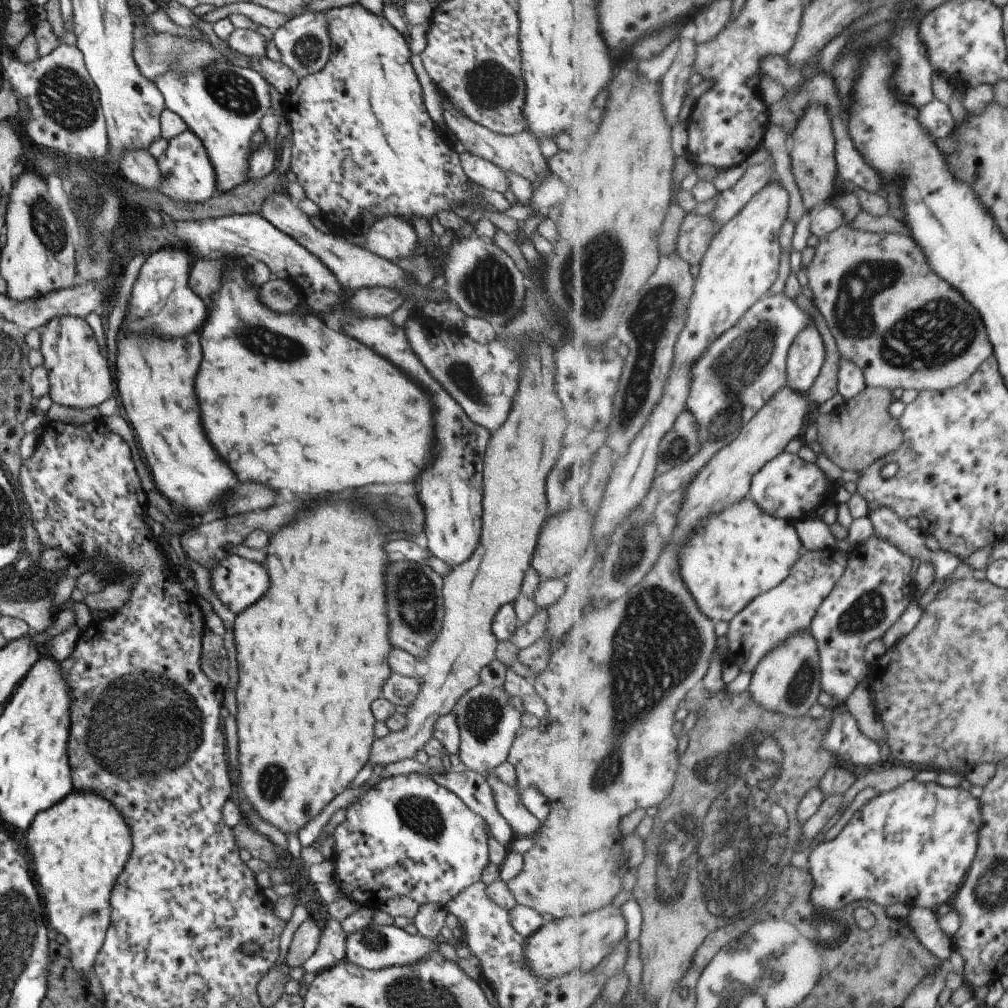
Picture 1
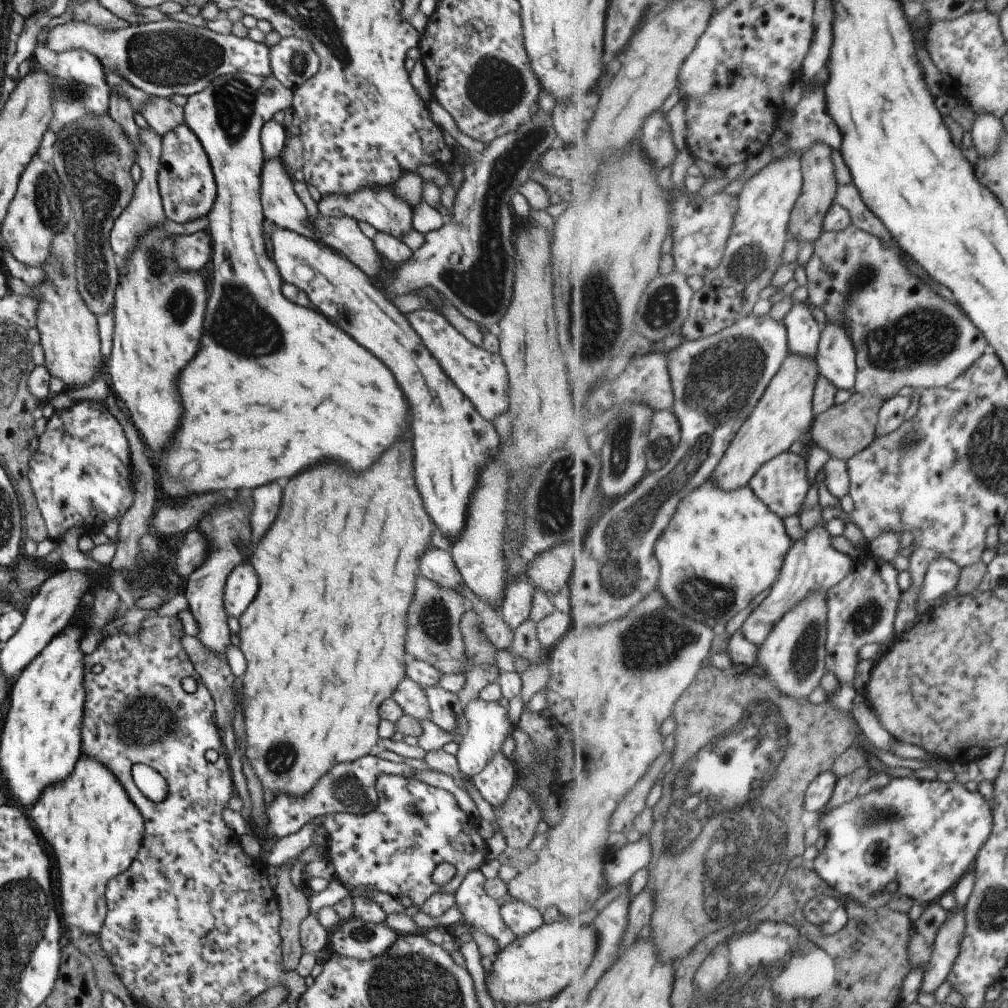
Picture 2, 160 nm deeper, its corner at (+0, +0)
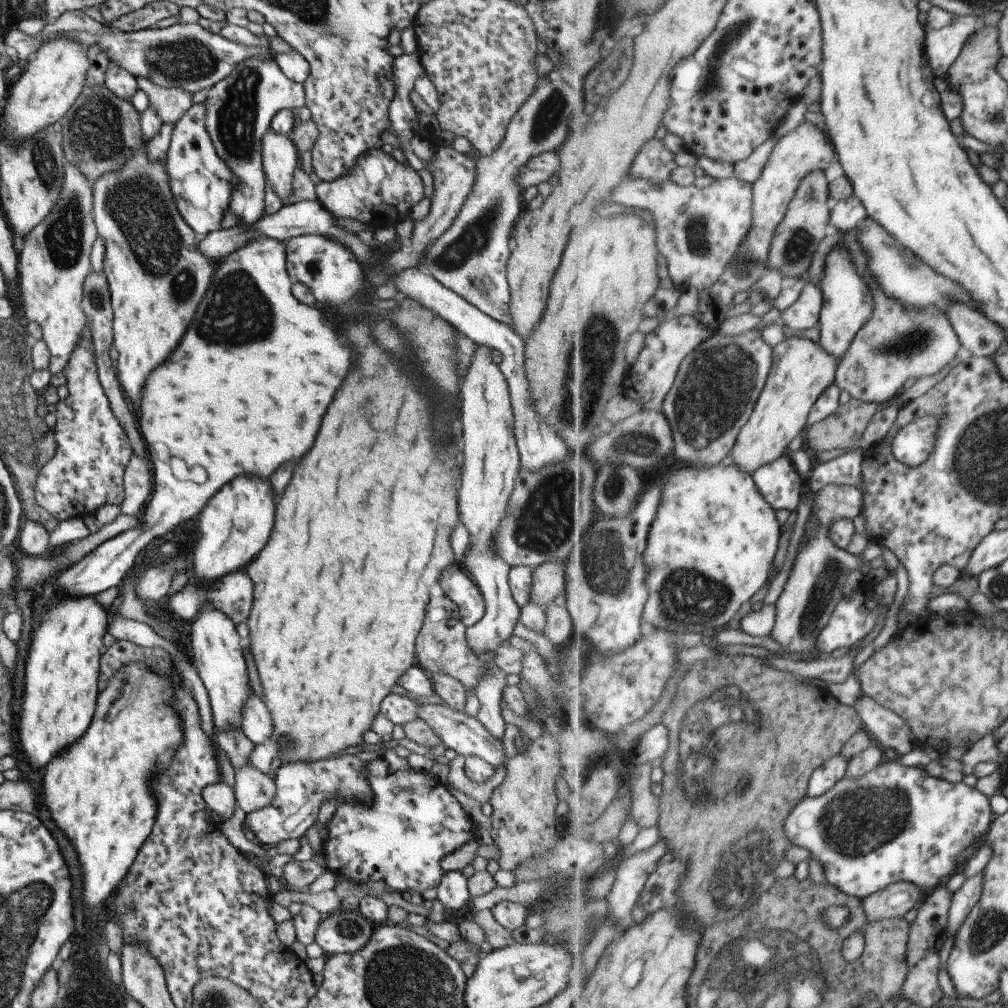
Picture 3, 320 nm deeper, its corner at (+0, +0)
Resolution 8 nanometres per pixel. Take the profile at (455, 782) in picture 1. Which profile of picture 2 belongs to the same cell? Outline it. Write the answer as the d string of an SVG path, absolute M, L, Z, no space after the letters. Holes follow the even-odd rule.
M373 754L362 756L360 759L350 763L334 764L326 773L323 773L319 780L312 786L311 790L304 795L289 795L278 792L269 804L264 805L263 814L267 818L265 828L259 829L254 822L251 822L251 829L255 834L283 838L295 834L306 822L312 818L321 817L335 813L353 813L364 815L376 808L378 796L375 789L377 777L380 774L401 775L413 777L412 770L405 763L394 763L375 757Z

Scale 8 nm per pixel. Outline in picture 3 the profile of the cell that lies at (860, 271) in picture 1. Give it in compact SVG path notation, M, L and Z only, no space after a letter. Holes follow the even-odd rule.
M830 228L828 235L822 240L821 248L813 257L810 270L807 272L809 281L819 285L823 283L827 272L828 252L833 247L845 243L852 252L858 269L870 284L875 297L875 312L872 319L857 333L849 350L838 363L836 384L845 390L852 398L868 403L884 406L894 402L909 378L920 379L923 376L939 374L961 350L963 342L959 340L956 329L953 330L949 320L935 308L925 312L909 312L903 310L899 302L887 298L884 290L868 269L868 253L858 242L858 231L841 232Z

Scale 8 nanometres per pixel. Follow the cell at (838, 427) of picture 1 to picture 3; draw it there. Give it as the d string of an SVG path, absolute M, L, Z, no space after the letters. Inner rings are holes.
M851 398L848 403L840 404L835 414L807 428L804 438L815 454L833 448L847 450L864 437L878 407L878 404Z

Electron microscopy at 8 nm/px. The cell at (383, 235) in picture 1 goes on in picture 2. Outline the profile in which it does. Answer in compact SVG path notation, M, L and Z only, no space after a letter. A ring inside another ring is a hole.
M391 186L361 187L348 195L335 194L322 196L316 202L321 216L349 216L356 221L364 221L373 226L377 233L385 233L400 240L401 234L412 228L412 210L405 200L391 191Z

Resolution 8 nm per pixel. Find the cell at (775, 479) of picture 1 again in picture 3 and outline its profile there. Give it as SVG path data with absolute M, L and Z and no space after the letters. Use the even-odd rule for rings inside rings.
M783 455L754 472L754 479L765 500L776 510L795 511L799 500L805 496L801 475L788 456Z

